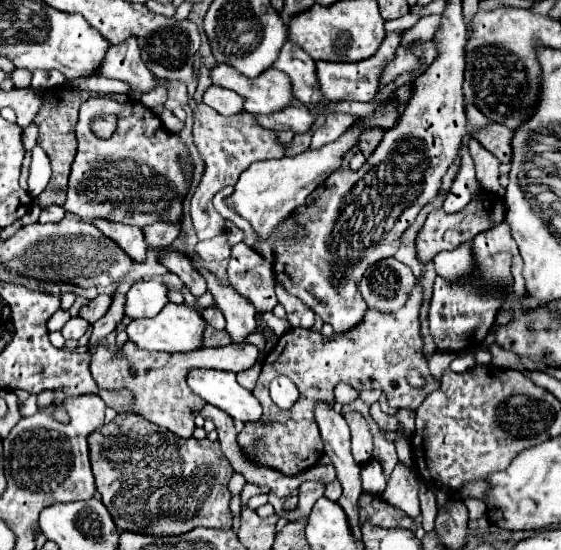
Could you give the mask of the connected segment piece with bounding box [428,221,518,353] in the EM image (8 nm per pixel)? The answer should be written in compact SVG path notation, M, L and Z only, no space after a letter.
M502 221L500 225L476 235L472 241L474 271L470 277L464 277L458 283L448 283L442 277L436 277L428 323L440 351L460 353L470 347L478 347L484 341L496 321L506 291L512 287L510 261L514 255L518 255L518 247L512 239L510 225Z

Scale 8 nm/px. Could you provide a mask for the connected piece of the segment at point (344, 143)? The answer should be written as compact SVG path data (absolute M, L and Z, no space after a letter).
M390 101L380 113L370 115L368 119L362 119L358 125L352 125L340 139L326 143L320 149L312 149L294 157L282 157L282 159L270 159L270 161L258 161L254 165L250 165L250 169L246 169L236 187L232 197L228 197L228 203L232 205L232 209L236 209L236 213L240 213L246 221L250 221L250 225L254 227L254 231L258 233L260 239L270 239L270 235L274 235L274 229L278 227L278 223L282 219L286 219L294 207L300 207L306 197L328 177L332 175L340 165L344 155L358 145L360 141L360 133L366 129L382 129L388 131L392 127L396 127L400 115L400 103Z

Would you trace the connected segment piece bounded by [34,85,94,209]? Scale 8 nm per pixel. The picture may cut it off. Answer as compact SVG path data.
M66 85L60 87L52 87L40 93L42 97L42 107L38 111L38 115L34 117L34 125L38 125L38 145L46 151L50 165L52 165L52 179L46 187L46 191L42 191L36 199L36 205L40 209L46 209L48 205L62 205L66 201L66 179L70 175L70 163L74 161L76 155L76 135L74 135L74 127L78 121L78 109L82 105L82 101L94 97L92 91L74 91Z

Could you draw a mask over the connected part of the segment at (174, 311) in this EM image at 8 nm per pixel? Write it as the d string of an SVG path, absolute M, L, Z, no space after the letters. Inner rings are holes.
M168 303L156 317L152 319L132 319L126 327L130 341L134 341L138 347L148 351L166 351L166 353L184 353L184 351L196 351L202 349L202 337L204 337L206 321L192 305L174 305Z

